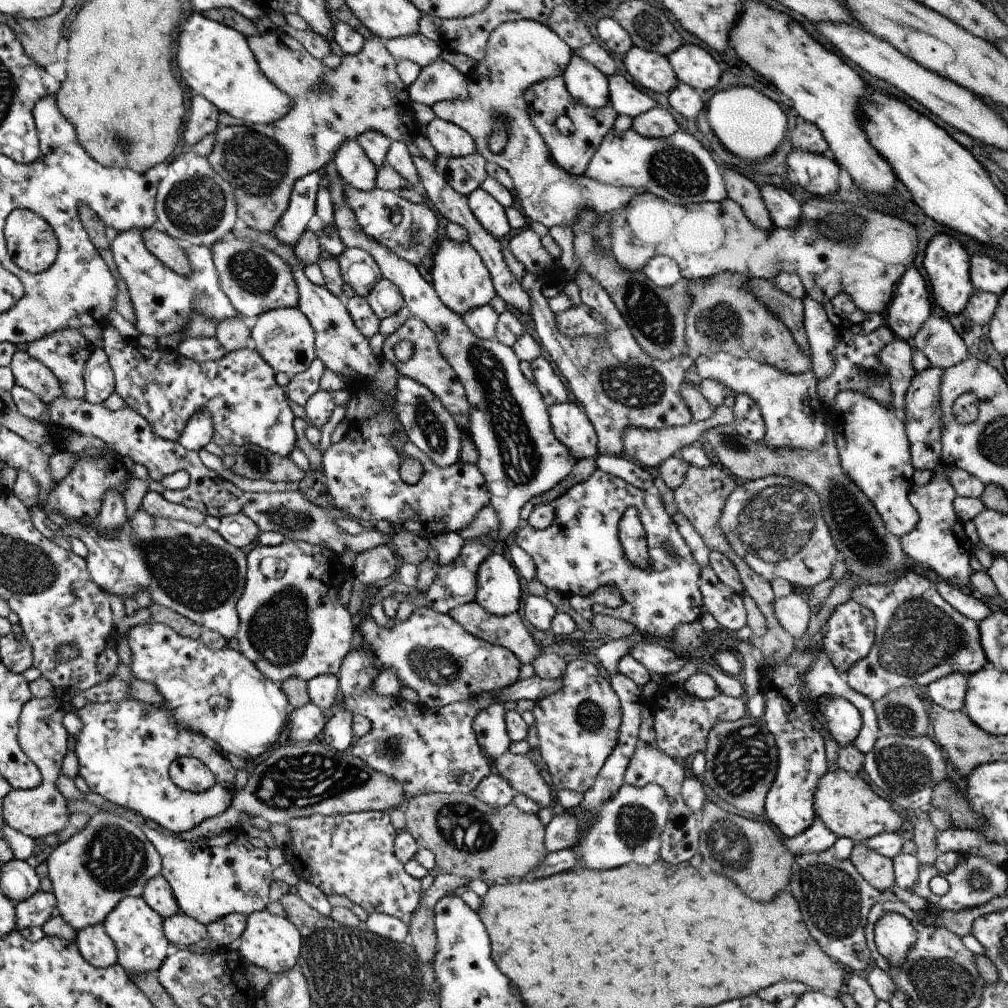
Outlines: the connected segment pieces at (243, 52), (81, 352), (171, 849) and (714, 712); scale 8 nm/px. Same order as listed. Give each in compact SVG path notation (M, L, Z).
M196 11L182 24L182 44L178 44L178 72L192 94L206 98L219 112L242 120L244 125L271 124L284 118L292 108L292 98L262 73L249 48L248 38L237 29L212 21Z
M68 326L68 328L52 332L50 336L44 336L41 340L34 340L34 343L26 344L23 349L52 370L54 376L57 376L58 384L62 385L63 396L66 399L85 399L85 368L95 347L86 341L80 330Z
M142 824L140 828L152 842L154 848L161 854L161 875L172 888L174 899L181 913L190 916L196 922L208 927L210 924L221 920L231 913L239 913L247 918L256 912L268 908L270 884L273 881L273 866L268 860L267 850L254 848L248 840L232 840L224 842L223 846L212 846L206 839L200 841L184 841L174 834L162 834L155 826Z
M668 684L663 688L658 686L655 697L650 703L657 748L674 760L705 752L710 730L718 722L738 721L748 716L747 705L745 698L733 698L723 693L718 694L716 698L701 700L686 692L684 686L680 684L671 686Z

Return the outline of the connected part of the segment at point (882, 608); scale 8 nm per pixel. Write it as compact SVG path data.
M905 571L902 576L896 576L884 584L866 584L855 579L850 598L874 614L876 636L870 653L848 668L847 684L873 703L893 690L926 687L937 679L950 676L952 672L960 672L968 679L972 674L986 669L985 665L989 663L980 642L978 622L952 608L938 593L936 583L916 572Z

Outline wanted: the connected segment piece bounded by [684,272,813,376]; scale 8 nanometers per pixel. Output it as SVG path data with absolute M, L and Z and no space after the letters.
M718 274L708 279L700 279L690 281L690 296L692 296L692 306L686 312L685 324L685 342L688 346L690 356L697 358L700 356L708 356L718 352L726 352L734 358L751 357L762 364L768 364L778 370L796 376L812 370L813 363L811 354L804 354L798 344L793 341L792 334L786 326L766 308L766 304L762 304L756 296L752 296L752 292L748 292L746 282L749 278L742 274Z

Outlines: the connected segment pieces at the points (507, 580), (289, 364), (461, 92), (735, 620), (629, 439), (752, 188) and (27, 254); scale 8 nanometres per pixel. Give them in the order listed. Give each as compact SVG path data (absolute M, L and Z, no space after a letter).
M491 553L478 566L476 584L475 602L490 614L505 616L520 608L520 578L504 556Z
M299 307L274 308L258 316L251 323L251 346L260 358L274 370L284 372L290 378L305 372L317 360L316 333L309 318Z
M440 58L422 67L418 79L408 90L413 103L429 107L441 101L466 100L469 96L465 76Z
M710 566L701 568L699 588L705 611L716 621L732 632L738 632L747 626L747 613L742 594L720 582Z
M725 405L716 407L712 418L706 418L702 421L693 421L686 426L672 426L671 428L660 428L660 430L638 428L638 426L630 426L626 428L624 434L622 434L622 446L625 454L630 456L632 460L636 460L636 463L642 467L656 468L662 462L665 462L668 458L671 458L673 454L676 454L680 448L694 444L702 436L702 434L710 428L716 428L720 425L731 426L734 423L734 412L731 408L727 408Z
M724 170L723 178L727 197L734 200L734 203L744 210L746 218L756 228L762 228L762 230L772 234L773 221L766 209L764 200L762 200L759 188L756 188L756 184L736 170Z
M27 209L15 210L4 229L10 259L31 274L48 270L56 261L59 243L50 224Z

